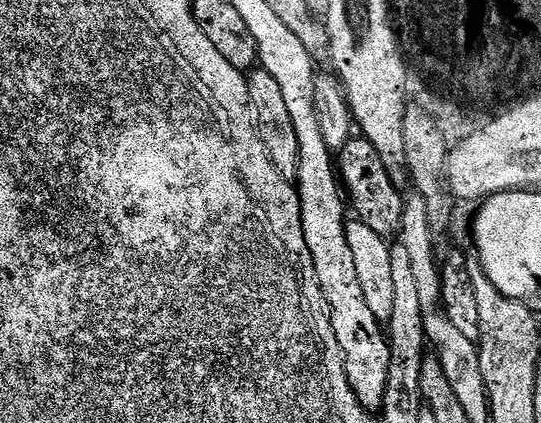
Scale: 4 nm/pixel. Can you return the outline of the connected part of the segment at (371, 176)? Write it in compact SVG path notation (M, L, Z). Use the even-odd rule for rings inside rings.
M362 137L350 138L344 147L337 151L337 175L349 200L350 210L359 214L356 215L358 222L369 225L369 229L373 229L373 233L378 235L398 236L405 195L395 188L393 181L389 181L385 164L371 142Z

